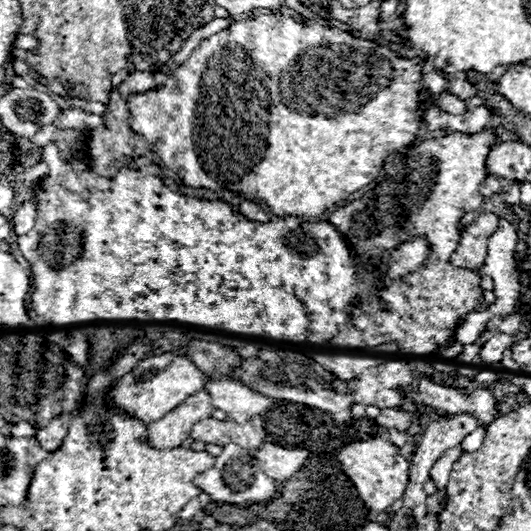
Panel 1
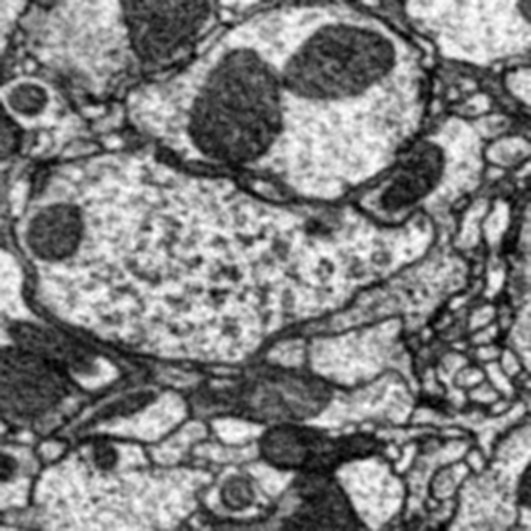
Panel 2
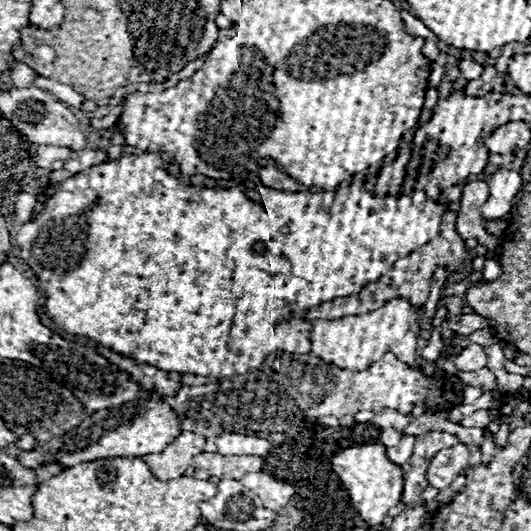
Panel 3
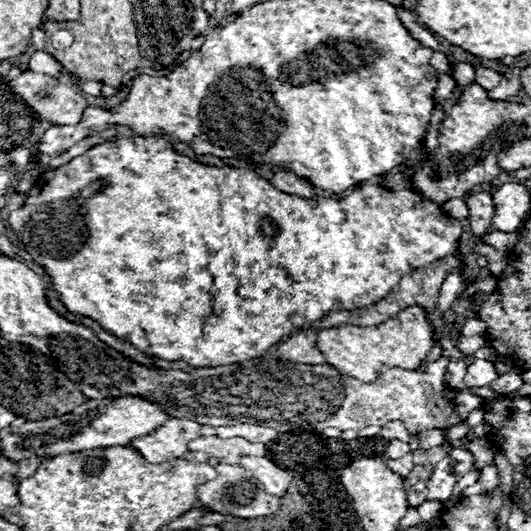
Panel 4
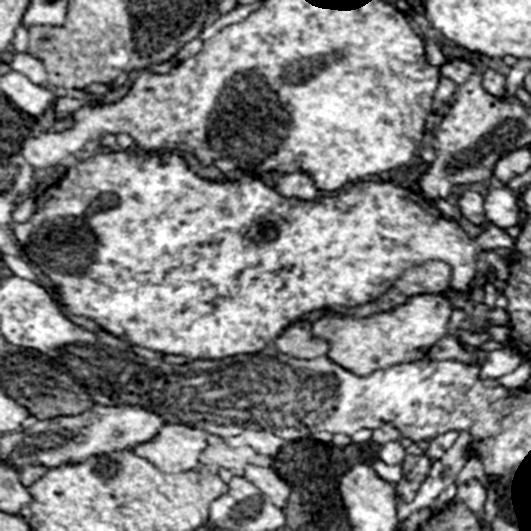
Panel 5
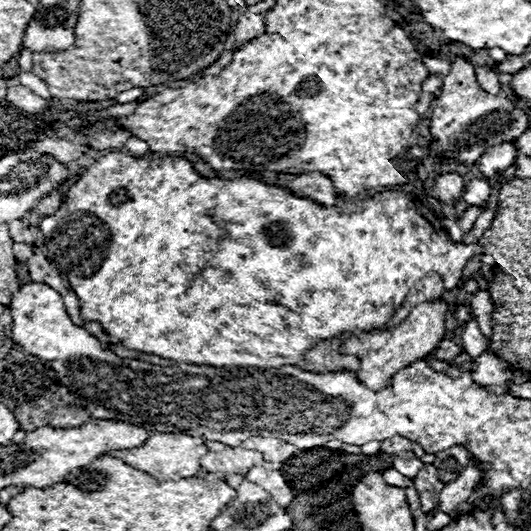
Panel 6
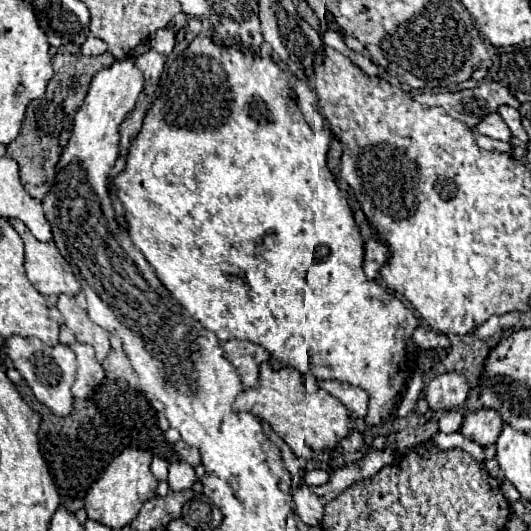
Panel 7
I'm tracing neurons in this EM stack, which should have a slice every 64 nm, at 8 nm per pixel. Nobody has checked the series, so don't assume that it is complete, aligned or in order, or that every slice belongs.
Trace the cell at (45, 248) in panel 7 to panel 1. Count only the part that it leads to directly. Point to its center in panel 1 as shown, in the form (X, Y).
(173, 429)

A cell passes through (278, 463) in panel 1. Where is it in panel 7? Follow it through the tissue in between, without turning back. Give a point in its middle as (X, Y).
(89, 373)

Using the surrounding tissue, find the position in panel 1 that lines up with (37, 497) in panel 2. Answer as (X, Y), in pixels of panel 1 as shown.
(34, 491)

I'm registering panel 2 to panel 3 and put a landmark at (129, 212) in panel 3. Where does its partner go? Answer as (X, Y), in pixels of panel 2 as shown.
(128, 199)

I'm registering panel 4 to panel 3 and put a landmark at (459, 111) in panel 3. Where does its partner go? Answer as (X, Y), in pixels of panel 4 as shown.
(468, 124)

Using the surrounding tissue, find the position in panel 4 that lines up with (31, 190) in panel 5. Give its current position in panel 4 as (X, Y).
(33, 174)

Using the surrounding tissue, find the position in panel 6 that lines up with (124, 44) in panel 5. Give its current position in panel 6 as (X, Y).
(143, 63)

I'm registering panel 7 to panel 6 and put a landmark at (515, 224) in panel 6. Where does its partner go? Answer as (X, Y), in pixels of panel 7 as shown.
(436, 483)

